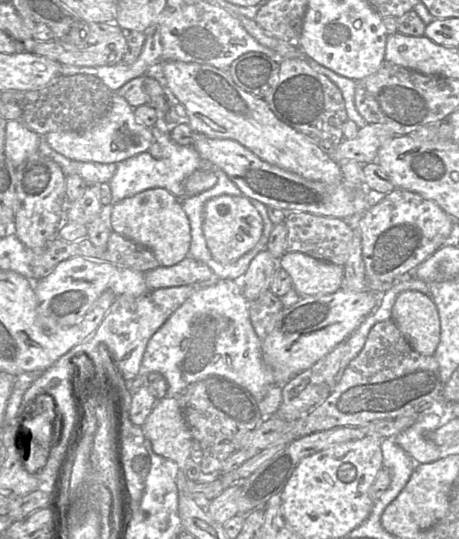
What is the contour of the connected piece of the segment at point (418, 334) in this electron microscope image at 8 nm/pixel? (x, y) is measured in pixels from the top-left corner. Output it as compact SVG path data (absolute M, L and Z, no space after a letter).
M418 291L400 293L392 308L392 318L411 347L432 356L440 342L440 318L431 296Z

